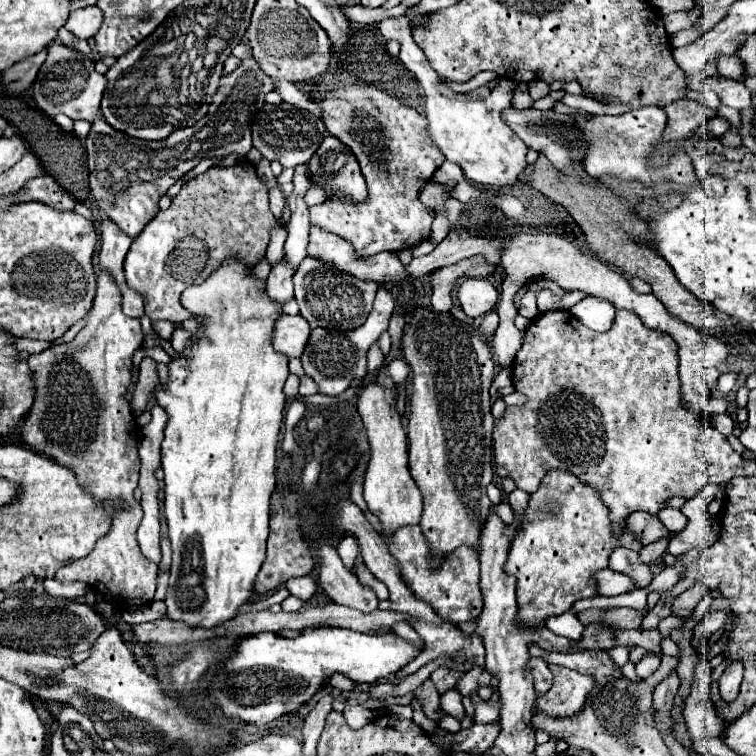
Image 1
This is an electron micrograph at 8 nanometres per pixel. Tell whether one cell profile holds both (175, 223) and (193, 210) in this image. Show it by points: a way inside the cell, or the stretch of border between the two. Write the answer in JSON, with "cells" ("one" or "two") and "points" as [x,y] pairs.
{"cells":"one","points":[[182,213]]}

